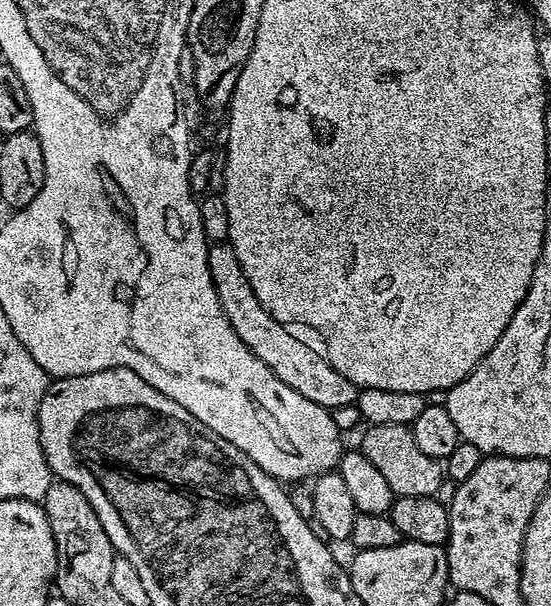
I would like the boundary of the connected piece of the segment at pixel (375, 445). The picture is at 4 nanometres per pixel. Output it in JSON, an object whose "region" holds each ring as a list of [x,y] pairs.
{"region":[[[379,423],[369,425],[366,433],[361,437],[359,452],[367,455],[378,471],[387,479],[387,487],[397,497],[419,495],[420,497],[435,497],[442,481],[446,480],[442,462],[436,461],[431,455],[426,455],[417,444],[412,428],[395,423]]]}

